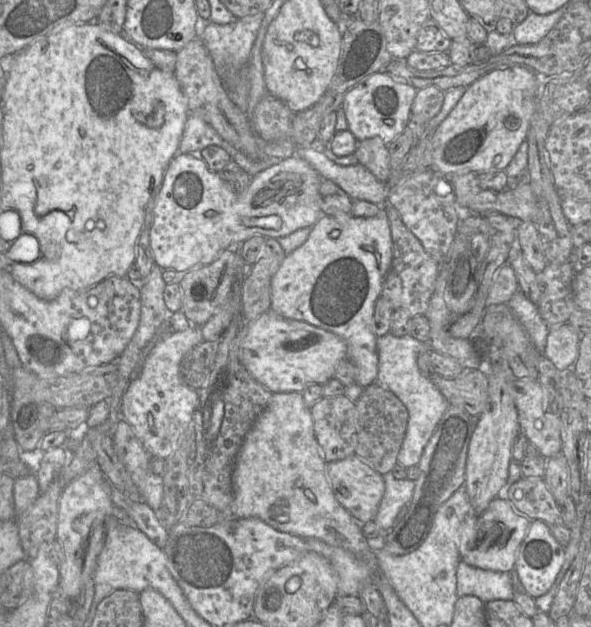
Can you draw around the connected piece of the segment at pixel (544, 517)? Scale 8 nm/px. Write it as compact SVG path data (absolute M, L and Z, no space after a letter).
M522 477L507 488L507 498L515 511L530 520L562 524L559 505L542 477Z

